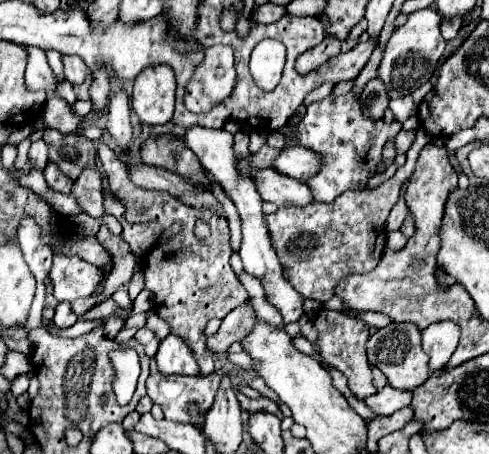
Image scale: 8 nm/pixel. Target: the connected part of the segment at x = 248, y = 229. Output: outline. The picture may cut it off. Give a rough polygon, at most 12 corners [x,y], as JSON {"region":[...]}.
{"region":[[192,125],[184,143],[222,185],[242,217],[246,273],[268,301],[298,321],[304,297],[282,265],[254,181],[236,165],[234,137]]}

